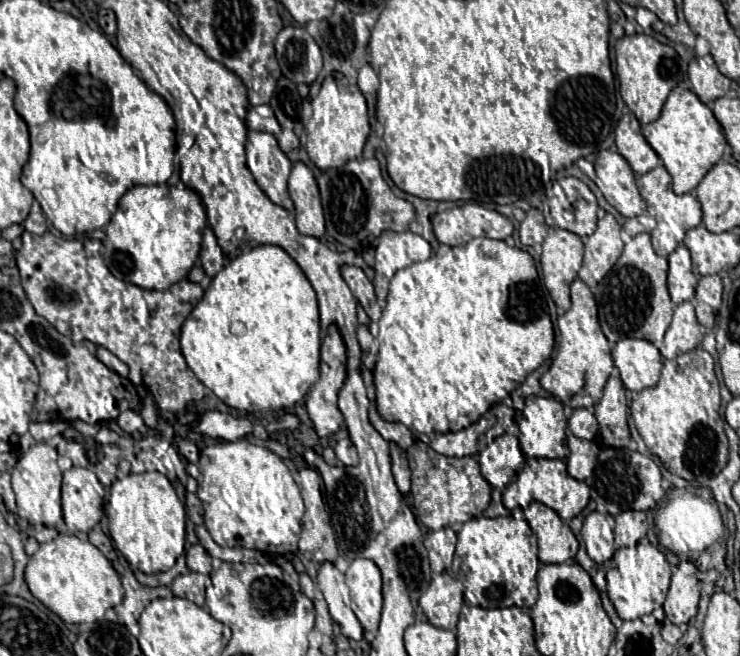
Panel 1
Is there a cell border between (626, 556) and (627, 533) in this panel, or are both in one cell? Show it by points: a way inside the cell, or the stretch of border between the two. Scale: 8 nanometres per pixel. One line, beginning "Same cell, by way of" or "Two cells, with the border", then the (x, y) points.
Two cells, with the border (617, 548), (634, 547), (634, 545), (637, 545), (639, 542), (644, 540)

